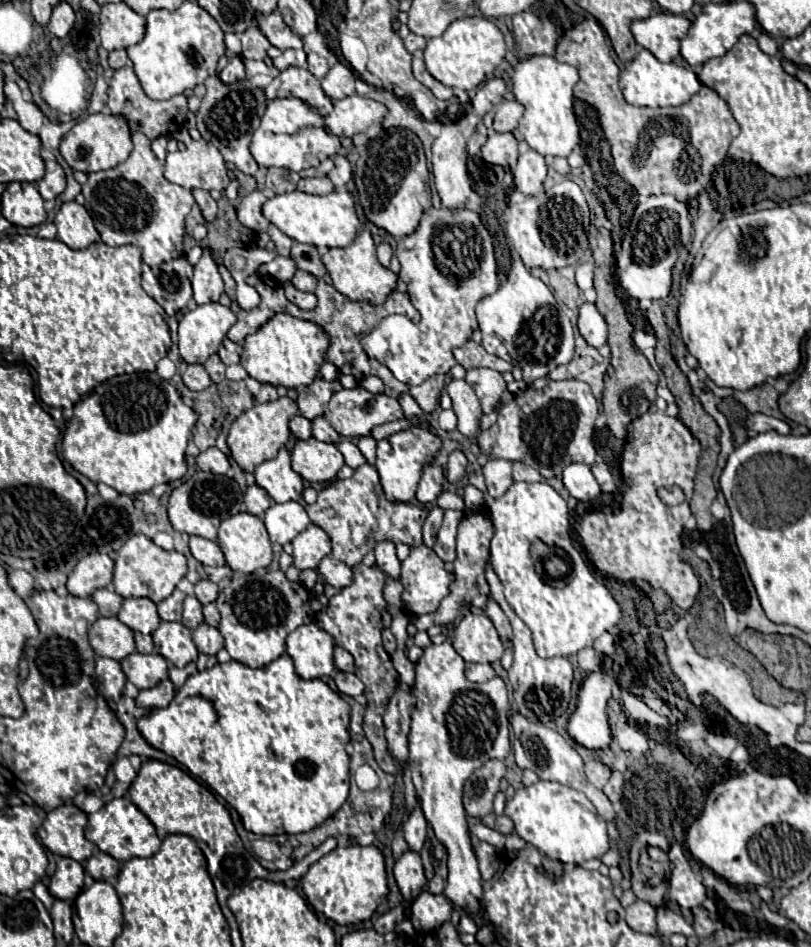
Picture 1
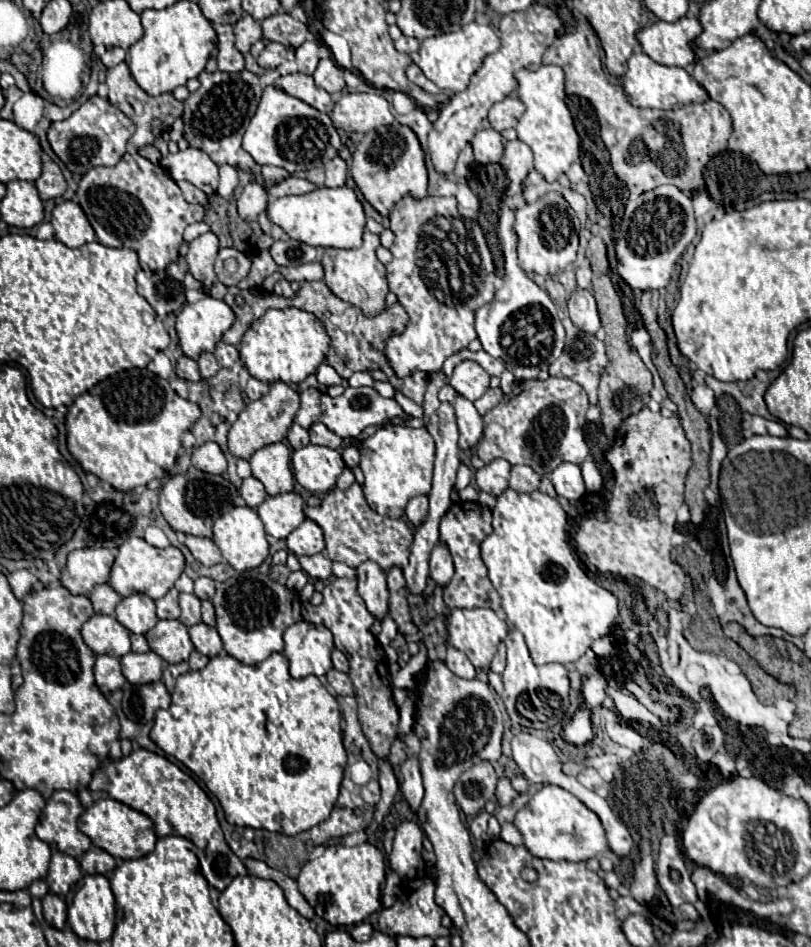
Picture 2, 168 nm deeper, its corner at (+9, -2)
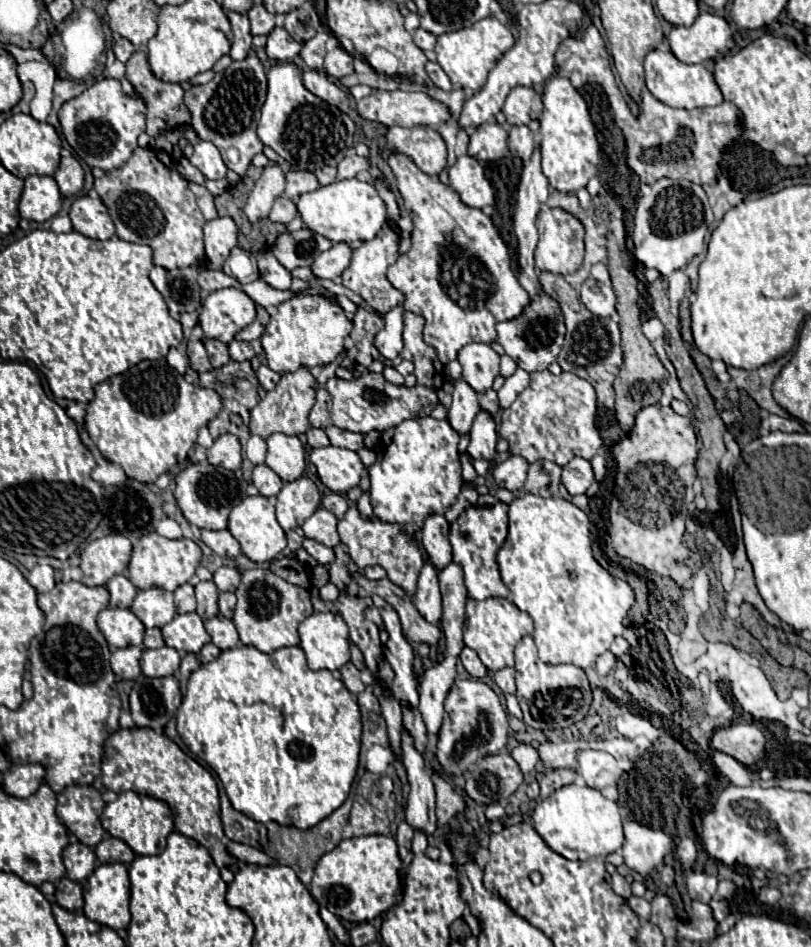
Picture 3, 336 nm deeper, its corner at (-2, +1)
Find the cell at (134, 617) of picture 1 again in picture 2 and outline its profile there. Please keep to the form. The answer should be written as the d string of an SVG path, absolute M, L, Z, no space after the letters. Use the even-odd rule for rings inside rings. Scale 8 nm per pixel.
M131 594L123 598L115 610L115 618L133 634L145 634L159 622L155 602L147 594Z

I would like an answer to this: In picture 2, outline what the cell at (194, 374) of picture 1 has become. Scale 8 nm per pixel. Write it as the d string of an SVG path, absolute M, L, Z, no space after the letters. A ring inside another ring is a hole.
M181 356L177 360L177 366L175 366L175 372L179 378L183 380L191 380L191 382L197 382L201 380L201 374L199 374L199 368L197 368L197 362L189 356Z

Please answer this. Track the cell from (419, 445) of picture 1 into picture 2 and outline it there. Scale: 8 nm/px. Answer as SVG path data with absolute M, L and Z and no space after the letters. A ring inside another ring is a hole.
M385 426L367 438L361 448L359 468L365 474L363 494L367 504L381 516L403 518L405 506L413 496L429 494L433 480L433 460L435 460L435 442L425 428L409 426Z

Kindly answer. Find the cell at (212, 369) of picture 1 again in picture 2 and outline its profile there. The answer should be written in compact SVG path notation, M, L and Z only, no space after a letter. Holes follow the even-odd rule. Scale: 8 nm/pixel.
M203 352L203 354L199 356L197 364L199 364L199 372L201 372L203 378L211 378L211 376L215 376L217 370L219 370L219 364L217 364L217 360L215 360L215 356L213 356L211 352Z

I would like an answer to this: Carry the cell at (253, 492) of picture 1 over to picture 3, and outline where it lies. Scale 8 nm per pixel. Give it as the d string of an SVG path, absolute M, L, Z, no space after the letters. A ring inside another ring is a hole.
M256 465L254 467L254 475L252 481L256 485L256 489L260 491L260 495L274 499L278 495L278 491L282 489L282 479L266 465Z

